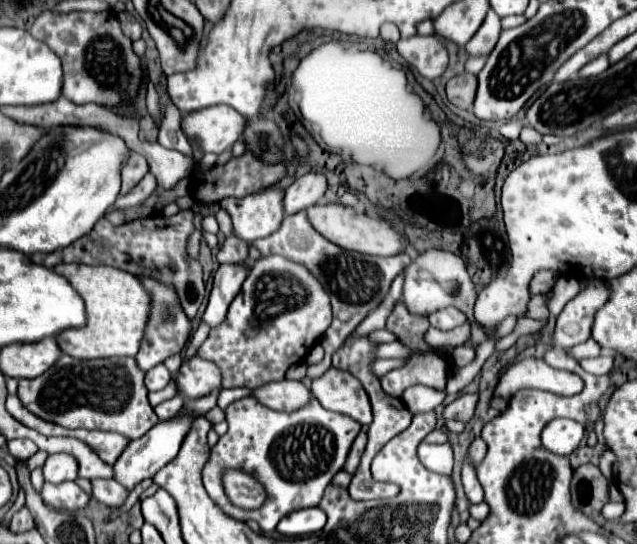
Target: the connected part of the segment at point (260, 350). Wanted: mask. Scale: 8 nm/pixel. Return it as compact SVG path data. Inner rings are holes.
M266 256L266 258L262 258L262 260L258 260L258 262L254 262L254 266L252 266L252 270L250 270L250 274L246 276L246 280L244 280L244 284L242 284L242 290L240 290L240 294L234 298L234 302L230 304L230 310L228 310L228 316L226 316L226 320L218 326L218 328L212 328L210 330L210 334L208 334L208 338L204 340L204 344L198 348L198 356L202 356L202 358L206 358L206 360L212 360L220 370L222 370L222 388L236 388L236 386L246 386L246 388L258 388L258 386L262 386L262 384L268 384L268 382L272 382L272 380L282 380L284 378L284 374L286 374L286 370L290 368L290 366L294 366L294 364L300 364L306 356L308 356L308 352L310 352L310 348L322 338L322 334L326 332L326 328L330 326L330 322L332 322L332 312L330 312L330 298L328 298L328 294L324 292L324 288L322 288L322 284L304 268L304 266L300 266L300 264L294 264L294 262L290 262L290 260L286 260L286 258L280 258L280 256Z

